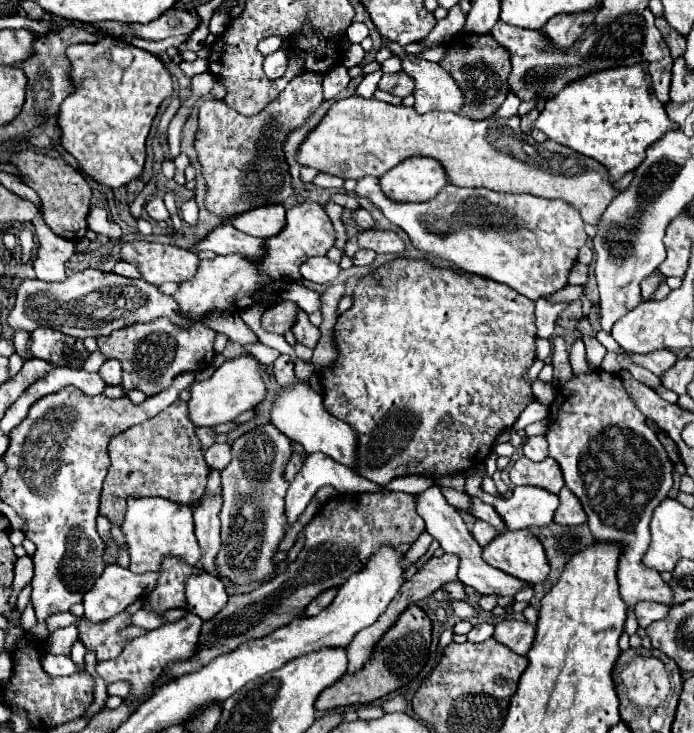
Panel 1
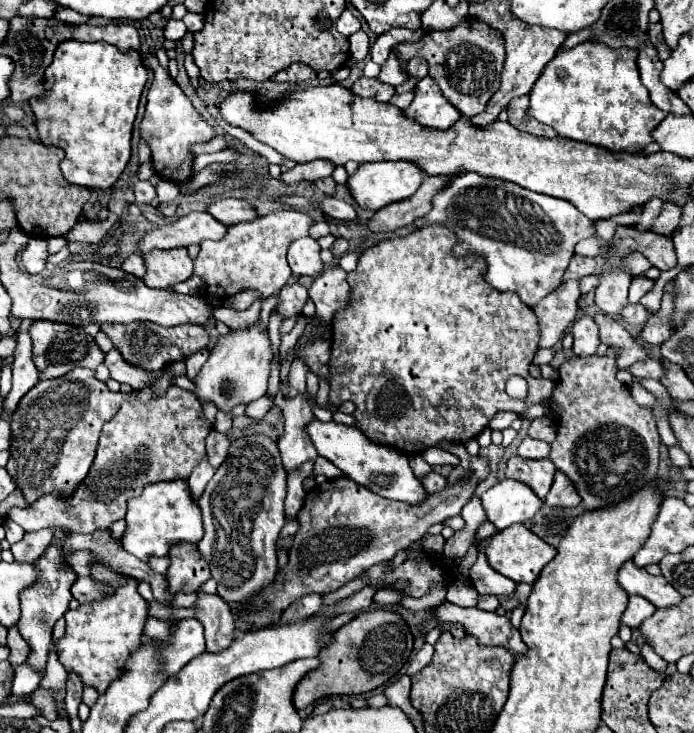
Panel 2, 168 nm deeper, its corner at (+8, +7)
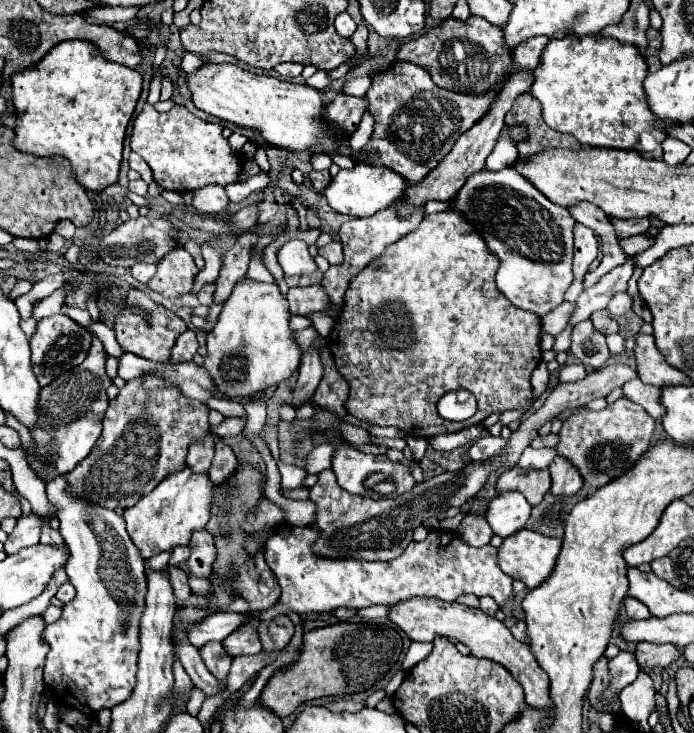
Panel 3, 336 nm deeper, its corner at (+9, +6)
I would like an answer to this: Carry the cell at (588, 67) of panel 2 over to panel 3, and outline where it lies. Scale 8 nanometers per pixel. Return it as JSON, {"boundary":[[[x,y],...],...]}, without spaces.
{"boundary":[[[567,36],[563,40],[549,40],[543,50],[541,62],[535,68],[535,82],[531,86],[531,96],[539,100],[543,110],[543,120],[549,128],[575,136],[583,146],[597,148],[617,148],[617,150],[637,150],[648,159],[662,155],[661,142],[667,138],[663,130],[655,126],[655,116],[647,104],[647,94],[643,90],[643,80],[647,76],[647,62],[641,52],[623,44],[615,38],[593,36]]]}

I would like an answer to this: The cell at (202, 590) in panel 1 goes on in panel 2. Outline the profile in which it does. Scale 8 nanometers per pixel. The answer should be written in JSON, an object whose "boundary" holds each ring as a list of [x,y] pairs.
{"boundary":[[[198,593],[196,601],[196,619],[204,625],[206,631],[206,651],[216,653],[230,647],[236,639],[236,627],[228,605],[218,595]]]}

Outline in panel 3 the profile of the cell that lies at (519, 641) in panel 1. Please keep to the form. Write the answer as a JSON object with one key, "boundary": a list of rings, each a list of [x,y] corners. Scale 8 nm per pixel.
{"boundary":[[[415,598],[415,600],[407,600],[405,604],[397,604],[391,608],[389,614],[391,622],[397,624],[411,640],[421,640],[421,642],[431,642],[433,636],[441,634],[447,636],[451,640],[463,642],[473,656],[477,658],[489,658],[493,662],[503,664],[523,686],[525,690],[525,702],[537,708],[551,708],[551,700],[549,700],[549,680],[547,674],[539,668],[535,656],[531,654],[529,646],[525,642],[519,642],[513,638],[511,630],[499,622],[493,616],[487,616],[483,610],[479,608],[469,608],[457,602],[441,602],[441,600],[427,600],[427,598]]]}

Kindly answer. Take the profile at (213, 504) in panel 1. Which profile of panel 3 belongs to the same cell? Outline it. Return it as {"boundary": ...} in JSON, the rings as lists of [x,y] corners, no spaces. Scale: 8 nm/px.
{"boundary":[[[207,434],[199,444],[191,444],[187,454],[187,466],[197,474],[207,474],[213,458],[213,438]]]}

